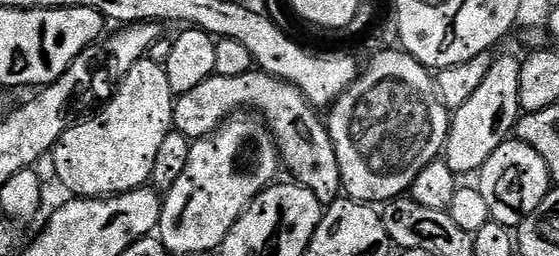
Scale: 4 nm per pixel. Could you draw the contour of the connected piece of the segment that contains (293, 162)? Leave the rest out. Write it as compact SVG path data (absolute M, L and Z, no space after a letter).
M254 69L239 77L223 77L214 73L211 77L207 77L207 81L203 81L203 85L195 85L195 89L176 96L173 104L173 126L176 131L183 133L191 141L196 141L204 135L213 134L238 109L252 109L258 116L265 115L261 117L273 138L277 140L277 150L281 156L282 164L286 168L289 166L289 171L293 174L290 176L299 181L301 186L311 189L311 193L315 193L315 197L322 205L332 203L342 194L341 170L337 164L329 128L323 122L322 116L321 119L317 116L320 114L305 100L305 96L302 95L298 87L292 87L284 79L269 75L266 71Z

